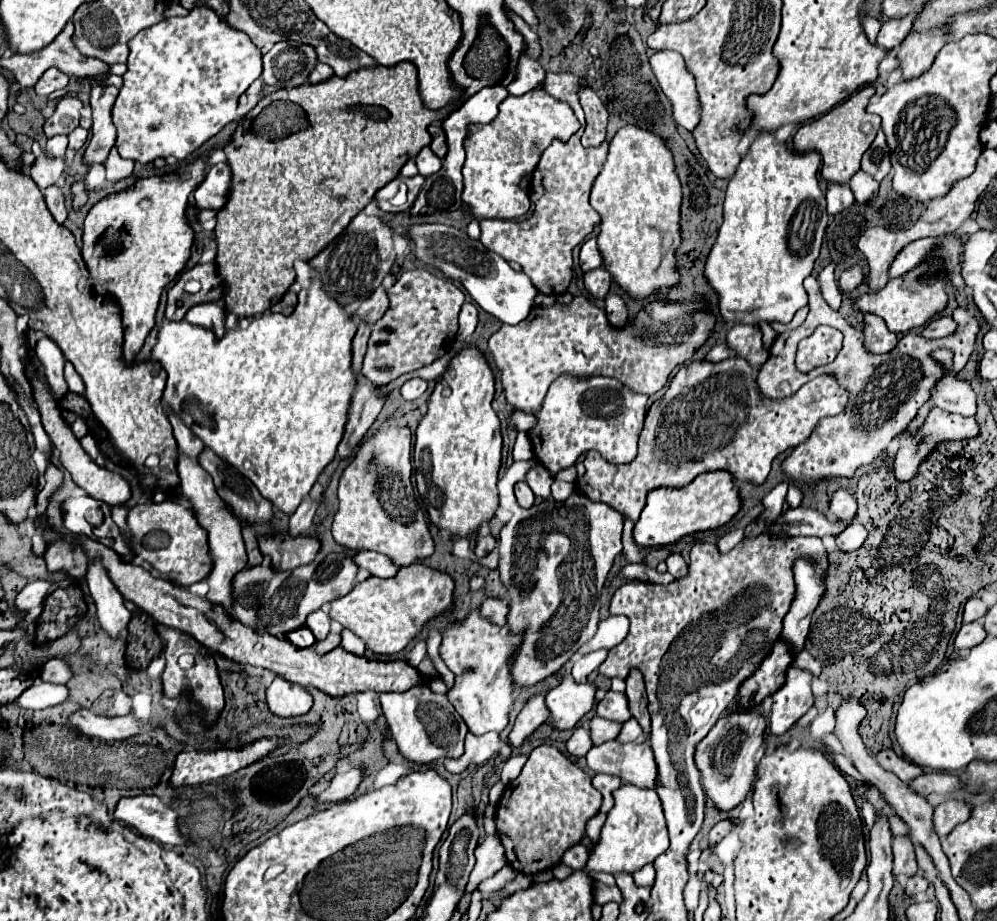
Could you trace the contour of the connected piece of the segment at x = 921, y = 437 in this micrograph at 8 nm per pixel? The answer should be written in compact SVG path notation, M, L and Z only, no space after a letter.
M931 407L927 419L923 421L923 425L915 433L905 429L905 431L901 431L897 435L899 449L893 455L893 459L891 459L891 467L893 467L895 479L899 483L907 483L907 481L915 479L917 473L919 473L919 465L929 457L929 453L933 453L937 449L939 443L943 443L943 441L963 441L963 439L977 437L977 435L979 435L979 423L973 417L963 417L963 415L955 415L955 413L947 413L943 409Z

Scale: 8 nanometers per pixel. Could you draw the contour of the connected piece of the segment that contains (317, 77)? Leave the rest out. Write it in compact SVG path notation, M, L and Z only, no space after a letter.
M317 63L313 73L309 73L309 83L321 83L325 79L331 79L333 77L333 69L325 63Z

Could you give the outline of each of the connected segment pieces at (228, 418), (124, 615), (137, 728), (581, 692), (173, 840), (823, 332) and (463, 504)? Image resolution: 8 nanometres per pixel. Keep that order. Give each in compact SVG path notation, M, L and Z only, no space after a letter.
M311 279L311 287L303 287L299 291L299 303L295 307L295 311L285 317L279 313L263 313L257 317L251 317L251 323L243 323L237 325L235 329L229 329L223 339L217 339L215 333L211 329L203 329L199 325L187 323L185 319L175 323L169 321L159 329L159 341L153 347L153 357L163 365L163 369L167 371L169 379L167 379L167 401L171 401L171 409L175 409L181 419L193 429L193 433L209 447L213 449L219 457L223 457L229 465L233 465L237 471L241 471L245 477L249 477L261 495L265 495L269 501L273 501L275 507L279 507L283 513L291 515L293 509L297 509L297 505L303 501L303 497L311 491L313 483L317 481L319 473L331 463L331 459L337 453L337 445L343 437L343 429L347 423L347 411L353 399L353 391L357 385L357 377L351 369L351 341L355 337L355 323L351 319L351 315L345 311L343 305L339 305L333 297L329 297L323 291L323 283L319 279Z
M101 559L89 561L87 569L87 585L97 605L97 619L101 627L111 635L117 637L127 629L127 623L131 619L131 611L123 605L123 595L117 591L113 581L107 575L107 569L103 567Z
M79 709L71 715L69 725L79 729L81 735L95 737L101 741L115 741L115 739L129 739L141 733L143 723L137 721L131 713L125 717L105 717L97 715L91 709Z
M567 675L555 689L551 689L545 697L547 709L551 711L551 721L557 729L573 729L577 721L591 711L595 703L597 685L583 681L575 683L571 675Z
M155 795L125 797L117 803L113 815L121 823L135 827L141 835L163 845L191 845L191 839L179 831L179 815L175 809Z
M817 327L813 335L803 339L797 347L795 365L803 373L815 367L826 365L835 359L837 351L841 349L843 333L833 327Z
M463 345L461 351L449 361L443 375L437 379L437 385L429 397L429 409L417 427L413 457L417 489L427 505L431 523L435 523L439 529L451 531L453 535L471 535L483 521L489 521L499 507L497 473L501 465L501 421L491 407L493 395L495 375L485 355L473 345Z

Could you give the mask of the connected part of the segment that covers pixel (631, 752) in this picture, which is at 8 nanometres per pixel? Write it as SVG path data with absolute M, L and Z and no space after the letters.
M607 741L595 745L587 753L587 765L595 773L617 775L623 783L637 787L655 787L657 781L657 763L649 743Z

